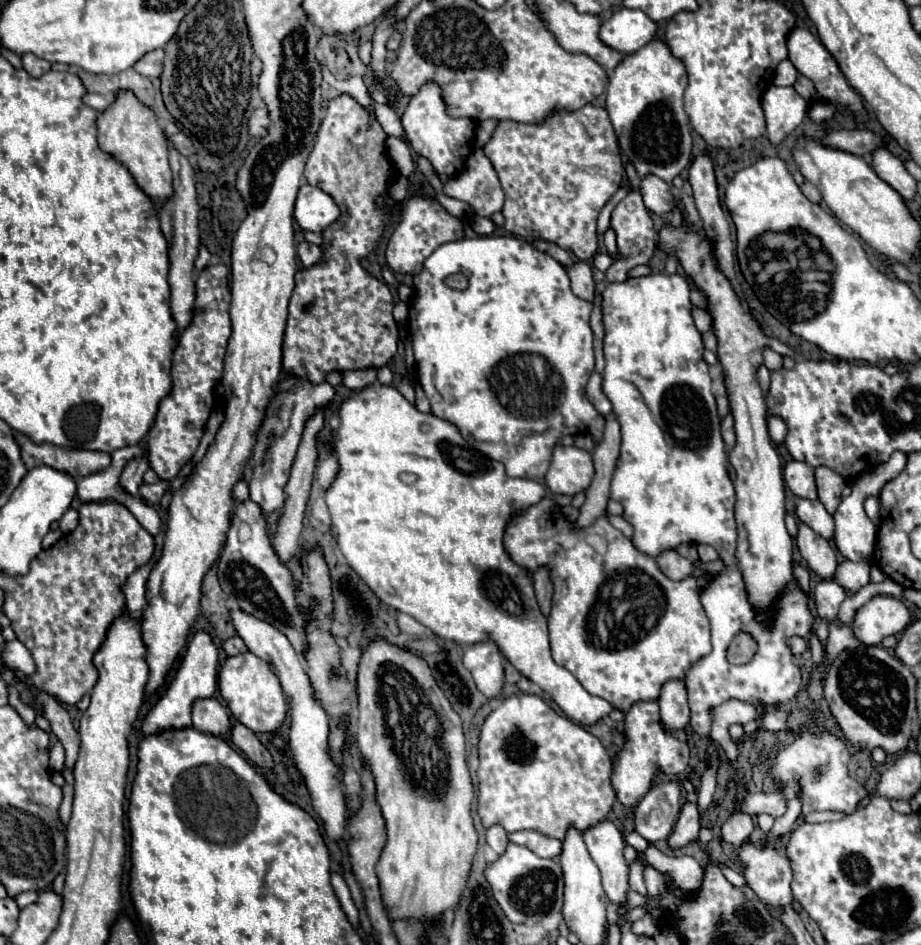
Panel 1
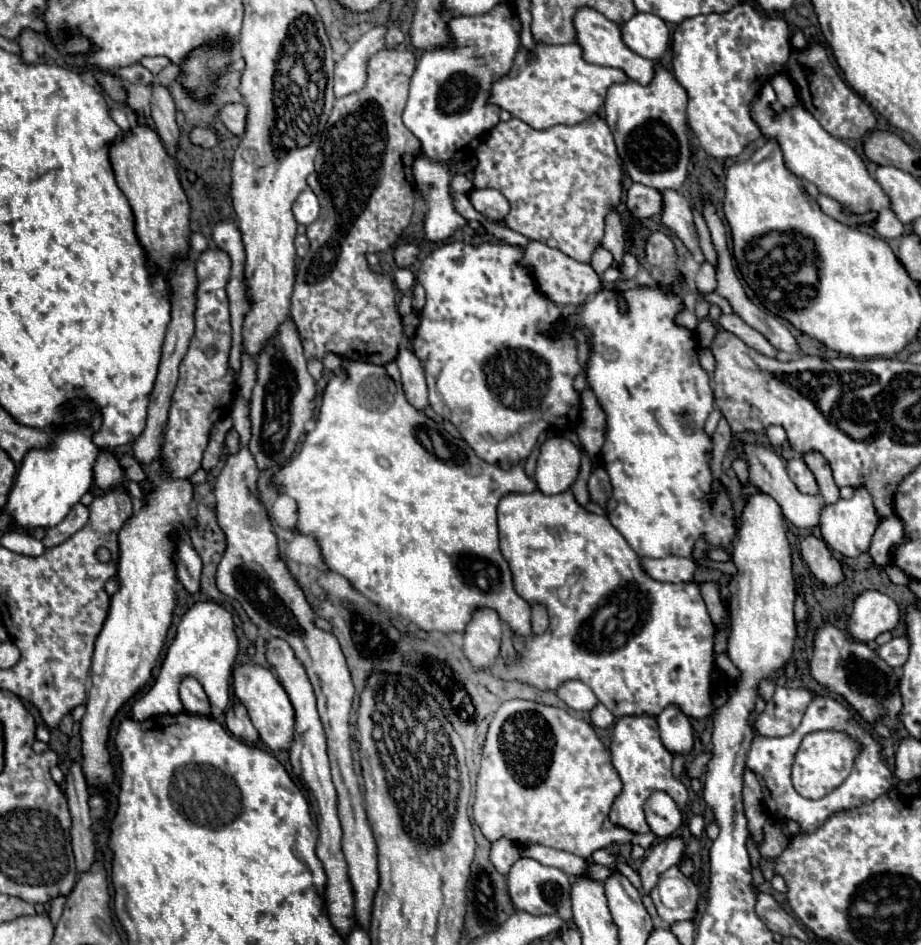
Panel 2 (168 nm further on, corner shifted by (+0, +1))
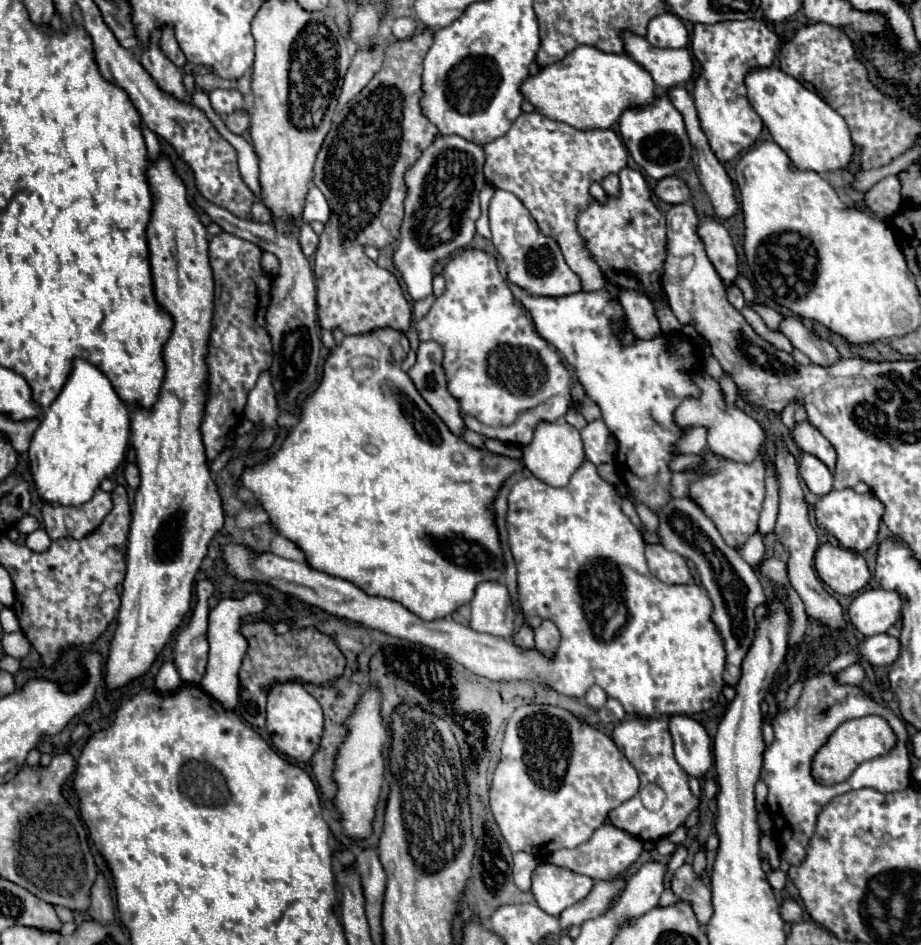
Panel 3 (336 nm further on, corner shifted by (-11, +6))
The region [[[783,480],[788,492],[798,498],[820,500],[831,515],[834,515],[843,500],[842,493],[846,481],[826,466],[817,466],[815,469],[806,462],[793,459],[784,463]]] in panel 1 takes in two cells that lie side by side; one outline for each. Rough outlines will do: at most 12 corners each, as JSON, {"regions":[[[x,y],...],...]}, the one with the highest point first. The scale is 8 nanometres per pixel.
{"regions":[[[806,462],[784,463],[786,490],[817,500],[815,468]],[[826,466],[814,476],[817,500],[834,515],[843,500],[845,479]]]}

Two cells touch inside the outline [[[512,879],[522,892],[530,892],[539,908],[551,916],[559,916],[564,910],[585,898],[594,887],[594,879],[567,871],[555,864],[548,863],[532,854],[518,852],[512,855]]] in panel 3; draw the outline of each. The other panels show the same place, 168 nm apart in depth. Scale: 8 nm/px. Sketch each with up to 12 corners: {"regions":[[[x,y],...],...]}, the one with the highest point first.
{"regions":[[[512,855],[512,879],[520,891],[532,891],[540,858]],[[543,860],[532,894],[551,916],[585,898],[594,879]]]}

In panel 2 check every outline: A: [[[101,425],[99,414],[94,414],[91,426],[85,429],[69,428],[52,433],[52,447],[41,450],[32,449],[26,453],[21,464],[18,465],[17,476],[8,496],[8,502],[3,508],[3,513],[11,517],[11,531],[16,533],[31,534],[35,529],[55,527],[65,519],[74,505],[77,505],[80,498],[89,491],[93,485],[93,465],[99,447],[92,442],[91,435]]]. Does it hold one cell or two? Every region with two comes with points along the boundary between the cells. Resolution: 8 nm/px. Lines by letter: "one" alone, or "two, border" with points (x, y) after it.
A: one

